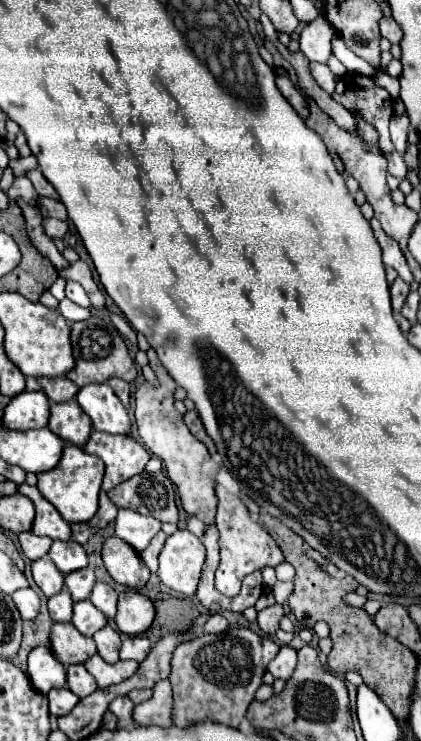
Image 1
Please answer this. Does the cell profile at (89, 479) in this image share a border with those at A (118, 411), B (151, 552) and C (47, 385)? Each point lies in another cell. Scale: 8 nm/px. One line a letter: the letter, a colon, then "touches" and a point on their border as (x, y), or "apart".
A: apart
B: apart
C: apart

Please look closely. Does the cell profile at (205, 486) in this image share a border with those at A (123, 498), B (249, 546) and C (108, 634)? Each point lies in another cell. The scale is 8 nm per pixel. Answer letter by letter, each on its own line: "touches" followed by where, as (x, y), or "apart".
A: touches (175, 488)
B: touches (217, 502)
C: apart

